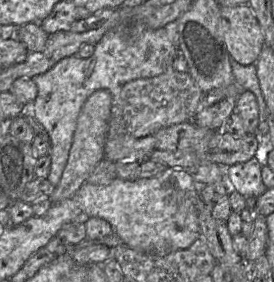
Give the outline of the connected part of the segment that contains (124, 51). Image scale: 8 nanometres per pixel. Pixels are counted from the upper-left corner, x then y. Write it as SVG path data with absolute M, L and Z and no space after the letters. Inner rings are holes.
M171 21L157 29L133 22L118 25L106 32L94 45L94 52L90 57L65 57L46 72L32 77L37 86L37 95L29 111L50 138L49 182L55 187L60 182L80 110L93 92L106 89L113 95L131 80L154 77L168 69L185 70L185 61L179 49L177 22Z

